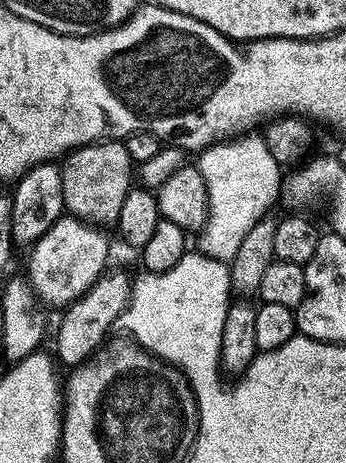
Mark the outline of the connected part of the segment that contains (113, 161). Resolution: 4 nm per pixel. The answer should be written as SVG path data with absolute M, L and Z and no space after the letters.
M100 141L78 147L62 160L61 170L64 208L74 218L90 223L96 229L114 228L121 217L125 193L133 186L133 164L123 142Z

